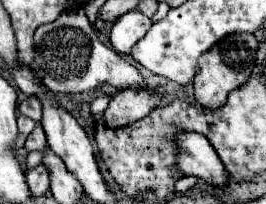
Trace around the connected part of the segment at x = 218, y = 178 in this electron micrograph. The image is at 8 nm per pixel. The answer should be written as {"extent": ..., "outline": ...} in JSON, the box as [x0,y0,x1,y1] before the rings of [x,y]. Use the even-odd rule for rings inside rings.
{"extent":[177,132,227,188],"outline":[[[181,132],[177,134],[177,142],[179,142],[179,170],[203,178],[205,184],[213,188],[227,184],[227,170],[205,136]]]}

